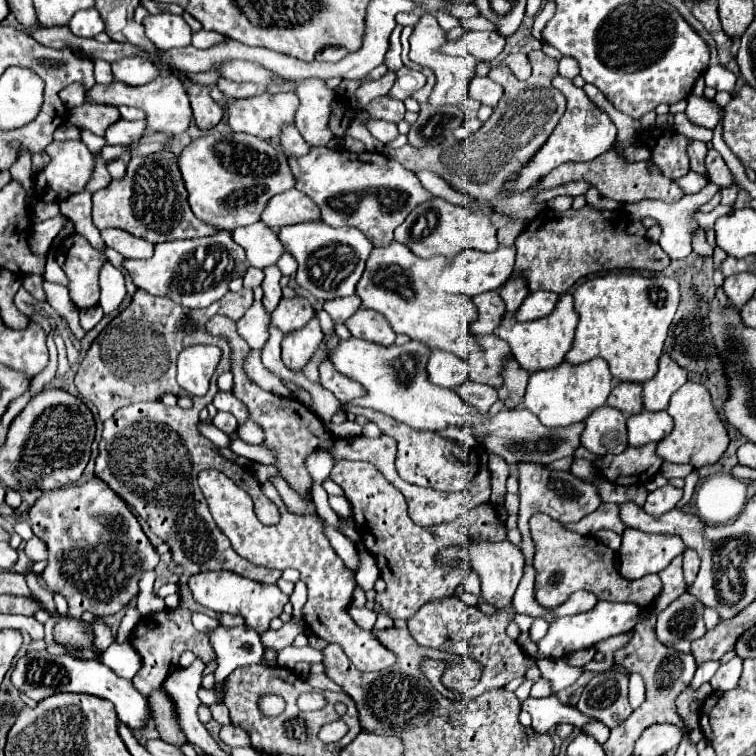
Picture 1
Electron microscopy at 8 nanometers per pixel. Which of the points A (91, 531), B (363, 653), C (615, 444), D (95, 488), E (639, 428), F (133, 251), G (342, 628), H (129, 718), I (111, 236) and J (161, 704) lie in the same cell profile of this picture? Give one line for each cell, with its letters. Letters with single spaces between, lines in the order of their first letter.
A D
B G
C
E
F I
H
J

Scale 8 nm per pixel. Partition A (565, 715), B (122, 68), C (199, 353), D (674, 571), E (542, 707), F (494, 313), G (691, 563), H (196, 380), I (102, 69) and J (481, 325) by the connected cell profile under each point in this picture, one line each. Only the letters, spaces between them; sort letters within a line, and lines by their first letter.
A E
B
C H
D
F J
G
I

